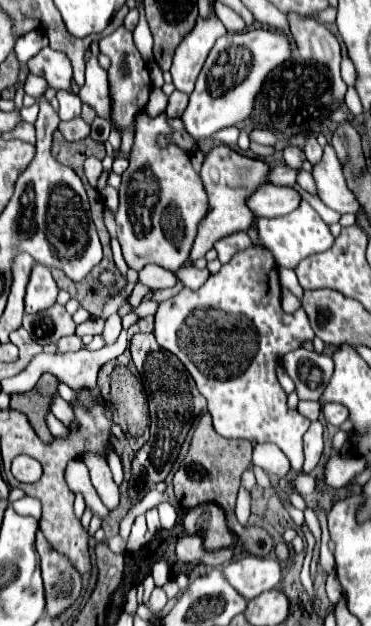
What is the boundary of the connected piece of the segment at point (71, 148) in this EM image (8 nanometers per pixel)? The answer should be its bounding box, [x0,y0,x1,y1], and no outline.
[52,130,105,176]

